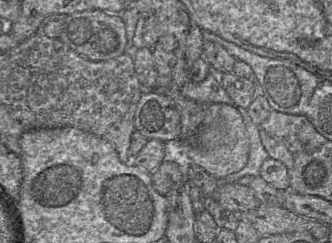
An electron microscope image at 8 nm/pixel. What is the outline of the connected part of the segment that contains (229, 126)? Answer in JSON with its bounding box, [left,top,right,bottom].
[187,103,250,181]

